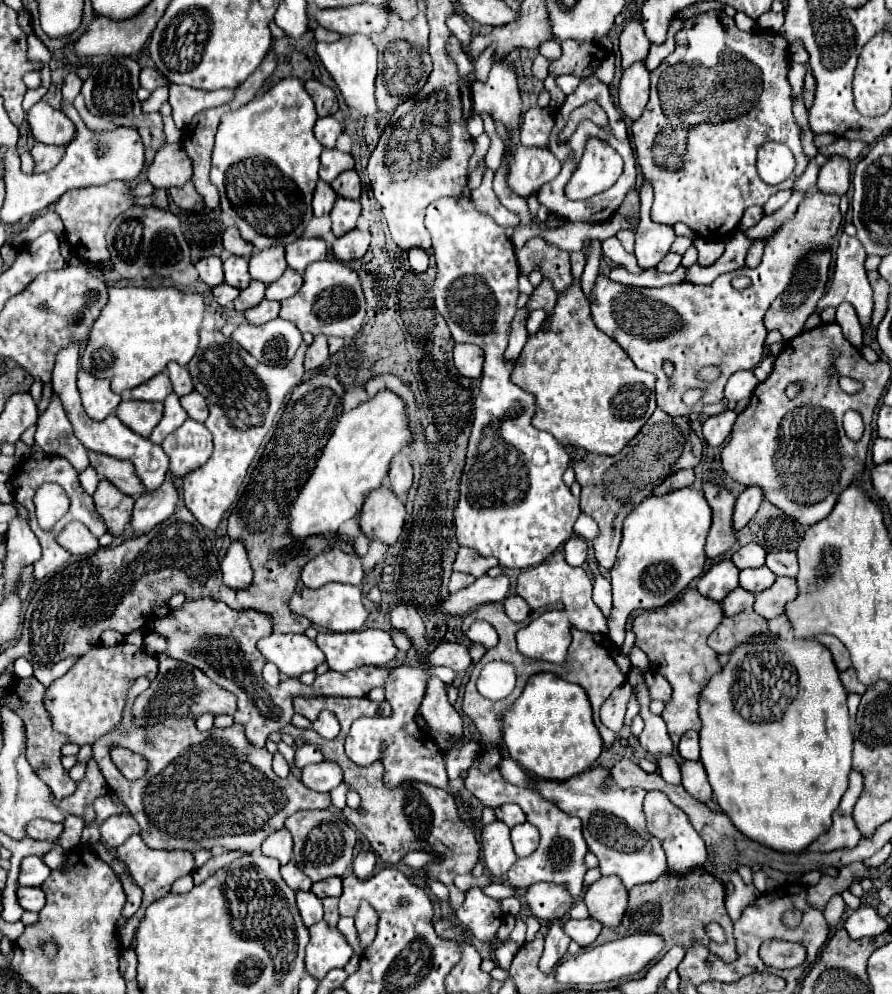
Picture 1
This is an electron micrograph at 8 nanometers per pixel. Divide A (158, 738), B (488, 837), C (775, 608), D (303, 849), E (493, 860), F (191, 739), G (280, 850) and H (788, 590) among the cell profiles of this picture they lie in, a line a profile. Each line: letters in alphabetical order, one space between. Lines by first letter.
A F
B E
C H
D
G

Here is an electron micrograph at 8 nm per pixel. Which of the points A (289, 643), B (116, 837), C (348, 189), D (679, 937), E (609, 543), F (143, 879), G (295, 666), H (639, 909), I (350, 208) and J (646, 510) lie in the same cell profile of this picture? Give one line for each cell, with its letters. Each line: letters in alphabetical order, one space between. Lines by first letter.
A G
B
C
D H
E
F
I
J

